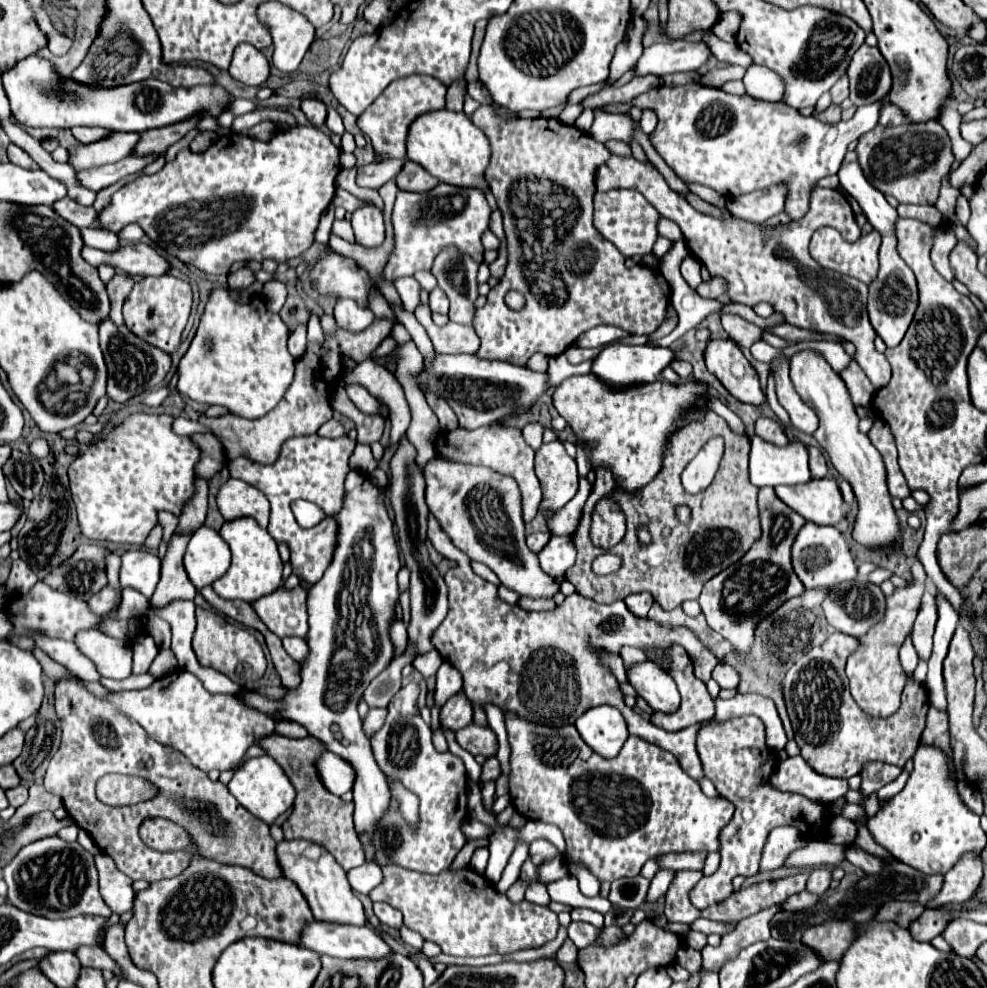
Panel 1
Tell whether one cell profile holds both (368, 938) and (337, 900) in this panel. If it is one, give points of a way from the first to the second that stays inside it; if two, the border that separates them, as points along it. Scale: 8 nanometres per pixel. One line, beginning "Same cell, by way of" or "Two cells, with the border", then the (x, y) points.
Two cells, with the border (313, 918), (318, 918), (319, 920), (328, 920), (329, 922), (334, 923), (365, 926)

